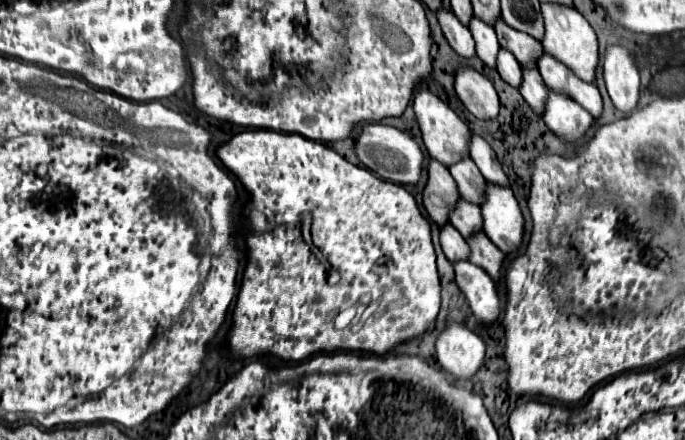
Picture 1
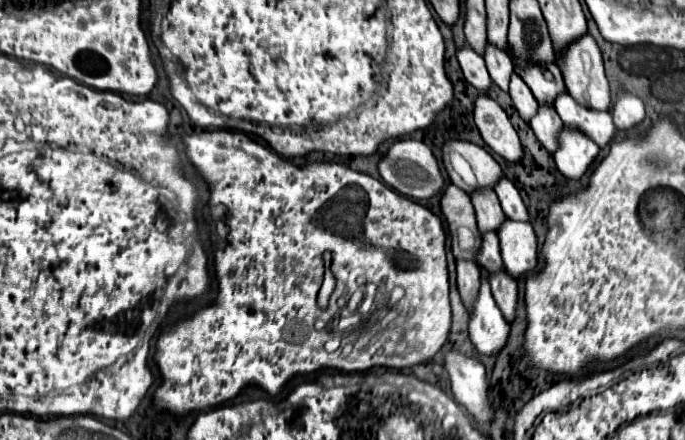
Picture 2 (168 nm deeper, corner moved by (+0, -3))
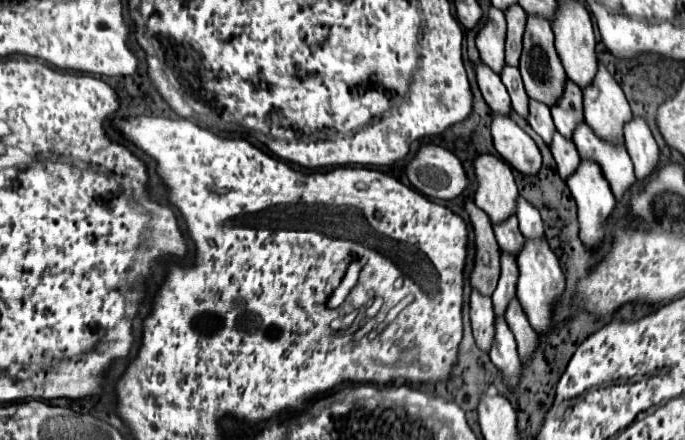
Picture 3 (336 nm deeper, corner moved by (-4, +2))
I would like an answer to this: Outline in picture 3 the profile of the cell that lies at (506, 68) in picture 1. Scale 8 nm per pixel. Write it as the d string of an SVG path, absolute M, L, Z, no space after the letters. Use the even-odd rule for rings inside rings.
M529 100L529 116L527 116L529 126L549 144L551 142L551 132L555 130L555 124L551 120L549 106L537 100Z

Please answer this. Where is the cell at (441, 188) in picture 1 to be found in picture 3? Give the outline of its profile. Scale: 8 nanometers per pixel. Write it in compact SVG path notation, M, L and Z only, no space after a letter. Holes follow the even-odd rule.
M465 200L463 208L475 232L475 260L469 280L473 288L491 296L491 292L495 292L495 280L499 280L499 246L491 232L491 220L473 200Z

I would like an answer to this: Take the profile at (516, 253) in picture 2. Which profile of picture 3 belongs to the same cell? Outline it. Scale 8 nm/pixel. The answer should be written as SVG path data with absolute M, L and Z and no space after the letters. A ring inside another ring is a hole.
M527 238L517 254L517 268L519 268L519 280L517 280L519 302L523 304L523 310L527 312L527 318L531 320L535 332L547 332L553 314L551 302L565 290L565 276L559 268L559 260L551 252L545 238Z

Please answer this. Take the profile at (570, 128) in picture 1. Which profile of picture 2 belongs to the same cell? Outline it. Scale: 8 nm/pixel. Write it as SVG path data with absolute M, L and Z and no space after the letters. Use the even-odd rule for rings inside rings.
M563 127L561 135L559 135L559 143L561 143L561 147L555 153L557 169L567 179L579 181L585 175L585 171L591 167L591 163L595 161L599 147L589 137L585 137L577 129L569 129L569 127Z

